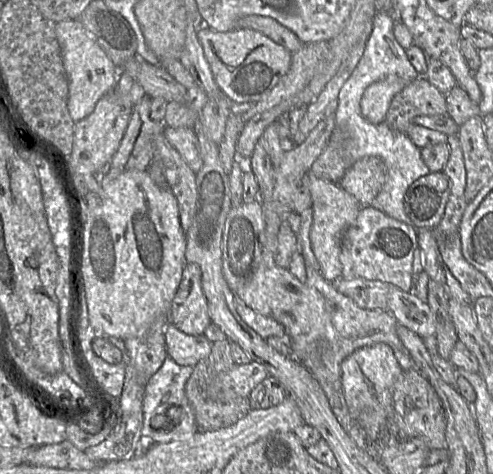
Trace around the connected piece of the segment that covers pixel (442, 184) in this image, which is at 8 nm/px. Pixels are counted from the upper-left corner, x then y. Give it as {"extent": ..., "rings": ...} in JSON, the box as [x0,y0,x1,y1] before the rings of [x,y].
{"extent":[404,172,449,229],"rings":[[[442,172],[414,181],[404,197],[404,210],[416,229],[434,229],[441,221],[449,200],[449,179]]]}

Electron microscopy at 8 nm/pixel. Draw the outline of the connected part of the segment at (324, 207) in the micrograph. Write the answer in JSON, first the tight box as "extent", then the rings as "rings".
{"extent":[302,174,362,282],"rings":[[[306,174],[302,183],[309,187],[312,196],[313,221],[311,226],[311,245],[320,264],[320,273],[330,282],[342,275],[340,262],[341,240],[346,229],[356,220],[362,206],[357,199],[346,192],[339,183],[316,178]]]}

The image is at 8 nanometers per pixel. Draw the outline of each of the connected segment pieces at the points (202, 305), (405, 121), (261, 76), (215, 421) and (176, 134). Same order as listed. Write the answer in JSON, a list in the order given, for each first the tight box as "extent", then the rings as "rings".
[{"extent":[168,264,211,335],"rings":[[[187,264],[184,268],[180,285],[170,306],[168,322],[189,335],[203,335],[211,324],[199,265]]]},{"extent":[386,77,448,134],"rings":[[[420,77],[408,83],[394,96],[387,112],[386,122],[391,128],[406,134],[416,117],[426,115],[448,115],[446,94],[441,93],[427,78]]]},{"extent":[197,26,292,103],"rings":[[[201,26],[197,39],[203,49],[215,83],[232,102],[254,103],[267,94],[287,73],[292,53],[253,29],[218,32]]]},{"extent":[185,339,252,431],"rings":[[[228,339],[213,342],[210,354],[199,361],[185,385],[185,394],[192,406],[198,431],[215,431],[229,427],[243,419],[252,409],[249,399],[238,397],[229,402],[213,400],[208,395],[208,387],[213,378],[229,371],[234,366],[231,342]]]},{"extent":[163,127,202,174],"rings":[[[167,127],[163,131],[166,141],[175,148],[195,174],[202,167],[197,137],[192,128]]]}]

